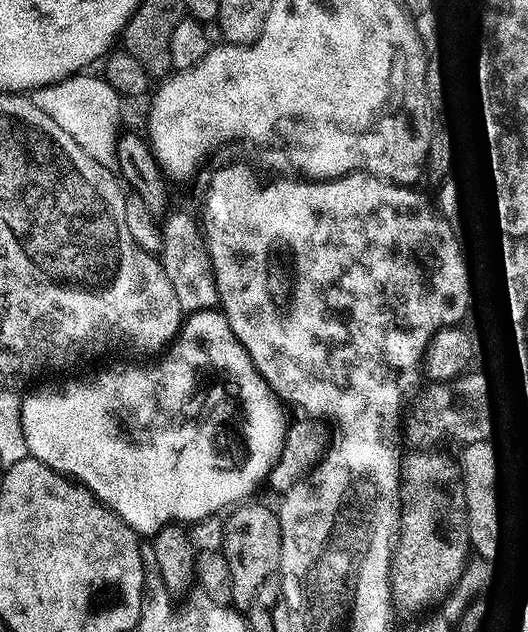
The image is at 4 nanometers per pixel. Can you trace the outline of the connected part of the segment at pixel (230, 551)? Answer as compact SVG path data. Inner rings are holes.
M244 501L233 506L227 512L228 519L223 520L224 540L222 554L228 566L228 582L230 592L232 591L231 602L237 608L247 608L252 602L256 590L261 584L267 582L271 575L277 570L280 561L280 535L278 519L268 507L260 503Z

